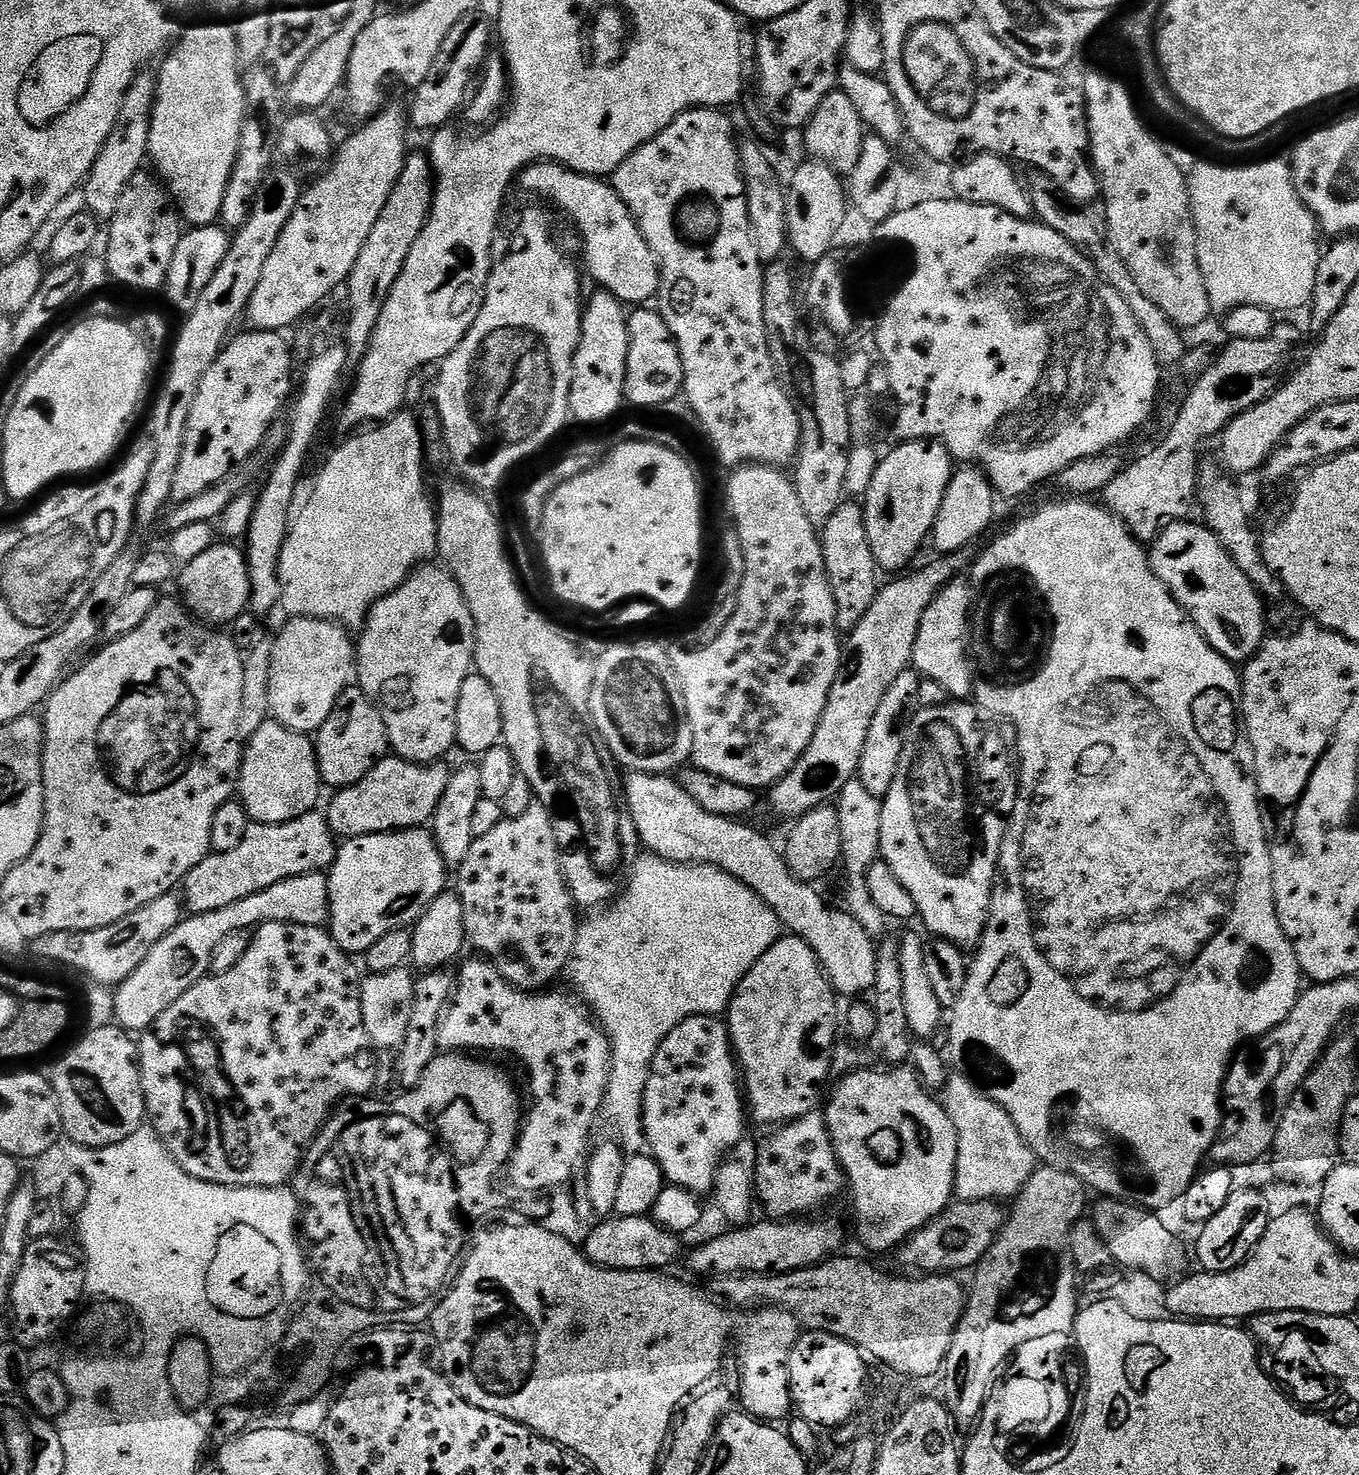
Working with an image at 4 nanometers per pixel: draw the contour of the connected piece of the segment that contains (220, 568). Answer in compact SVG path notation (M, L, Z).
M213 543L193 562L183 565L176 578L178 596L185 609L209 626L231 625L249 607L249 574L244 567L243 551L233 543L221 543Z

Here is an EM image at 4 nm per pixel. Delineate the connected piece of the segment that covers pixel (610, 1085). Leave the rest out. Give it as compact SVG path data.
M644 854L635 861L636 877L624 888L624 893L617 895L603 910L596 910L591 913L588 921L581 923L576 930L576 941L574 942L574 954L568 963L566 974L570 976L575 993L579 999L589 1007L596 1022L603 1028L611 1042L611 1070L608 1071L607 1088L604 1091L602 1106L599 1112L599 1119L607 1122L609 1132L617 1143L624 1149L627 1155L637 1155L646 1146L644 1138L644 1124L641 1121L641 1104L644 1097L646 1078L649 1077L649 1068L652 1065L654 1054L658 1046L666 1038L666 1035L674 1030L691 1016L720 1016L727 1013L728 1003L736 993L736 988L746 978L746 974L774 946L774 942L782 935L782 925L776 918L770 906L762 902L762 898L750 886L746 886L738 878L726 874L721 868L712 864L674 864L671 860L663 860L660 856Z

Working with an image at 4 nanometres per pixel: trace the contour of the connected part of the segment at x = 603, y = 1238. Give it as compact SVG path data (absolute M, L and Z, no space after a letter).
M616 1216L593 1227L582 1251L589 1260L603 1268L638 1272L641 1270L668 1270L680 1256L681 1237L667 1232L648 1216Z

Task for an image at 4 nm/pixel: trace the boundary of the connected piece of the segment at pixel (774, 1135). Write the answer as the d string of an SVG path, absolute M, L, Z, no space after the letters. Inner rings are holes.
M819 1111L807 1112L802 1118L790 1120L787 1124L773 1127L772 1132L760 1144L754 1163L754 1192L758 1204L769 1212L772 1218L804 1218L816 1214L823 1204L828 1204L840 1191L845 1191L846 1179L837 1159L836 1147L828 1136L827 1123Z

